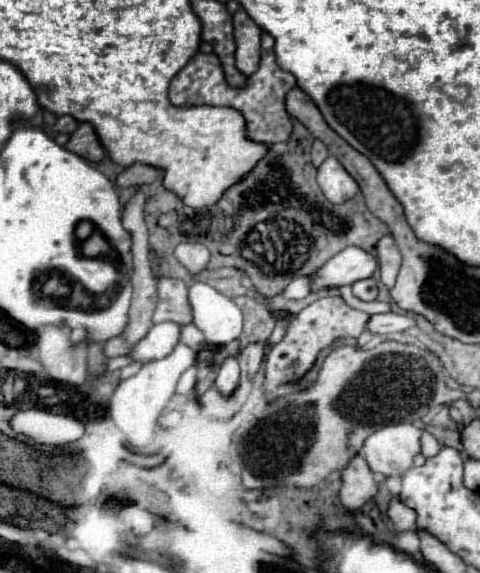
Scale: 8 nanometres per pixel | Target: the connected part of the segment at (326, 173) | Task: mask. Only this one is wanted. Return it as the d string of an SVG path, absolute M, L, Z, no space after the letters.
M330 156L324 160L324 164L318 168L316 180L318 180L324 196L332 204L344 204L346 200L354 198L360 190L356 186L356 180L344 170L344 166L340 166L336 156Z

